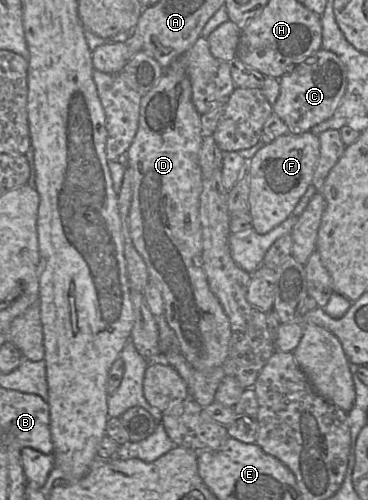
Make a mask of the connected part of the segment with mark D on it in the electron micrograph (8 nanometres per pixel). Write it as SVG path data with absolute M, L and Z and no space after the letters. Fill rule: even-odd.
M182 58L165 68L157 84L141 97L138 128L126 151L126 167L132 170L132 199L129 230L134 247L143 258L149 280L160 290L164 317L178 340L178 349L195 370L207 371L221 366L229 349L229 320L217 298L210 291L202 262L202 228L199 219L203 177L199 153L203 142L201 115L192 103L192 88Z

